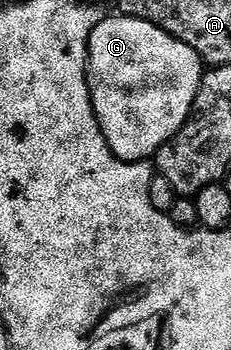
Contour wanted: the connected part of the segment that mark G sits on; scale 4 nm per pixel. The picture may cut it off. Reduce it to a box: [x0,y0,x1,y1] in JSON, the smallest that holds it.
[90,16,204,161]

